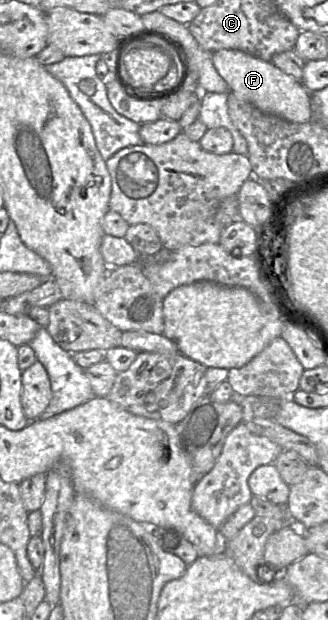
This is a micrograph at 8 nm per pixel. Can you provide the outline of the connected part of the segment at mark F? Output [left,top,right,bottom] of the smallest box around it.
[211,49,312,123]

